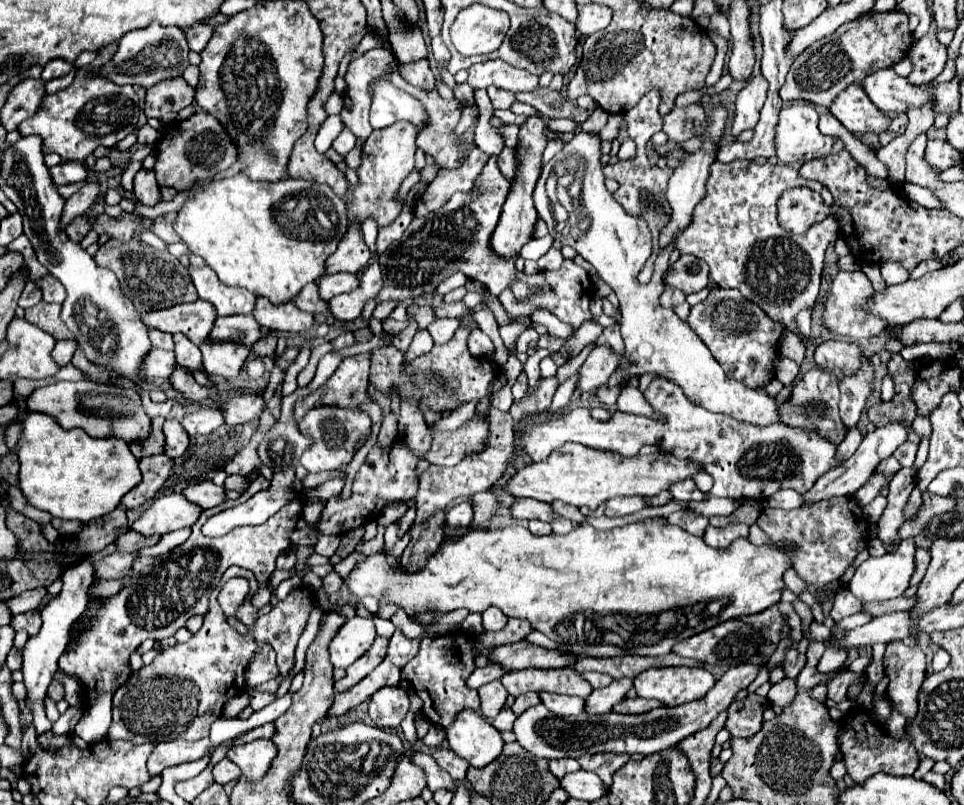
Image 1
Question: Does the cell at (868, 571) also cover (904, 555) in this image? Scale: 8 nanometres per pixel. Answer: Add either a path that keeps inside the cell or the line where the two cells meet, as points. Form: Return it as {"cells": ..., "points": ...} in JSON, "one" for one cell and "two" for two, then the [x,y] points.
{"cells":"one","points":[[889,564]]}

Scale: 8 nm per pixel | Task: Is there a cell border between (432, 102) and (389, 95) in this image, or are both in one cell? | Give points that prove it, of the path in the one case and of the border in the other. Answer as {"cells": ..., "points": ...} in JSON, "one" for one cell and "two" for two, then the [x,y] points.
{"cells":"two","points":[[388,79],[393,86],[414,96],[416,101],[421,102],[423,105],[427,121],[424,128],[418,131]]}

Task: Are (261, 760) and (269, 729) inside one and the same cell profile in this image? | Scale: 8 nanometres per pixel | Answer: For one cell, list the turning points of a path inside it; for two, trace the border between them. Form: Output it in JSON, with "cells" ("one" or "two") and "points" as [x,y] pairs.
{"cells":"two","points":[[230,749],[239,746],[244,746],[245,744],[257,741],[258,739],[272,739]]}

